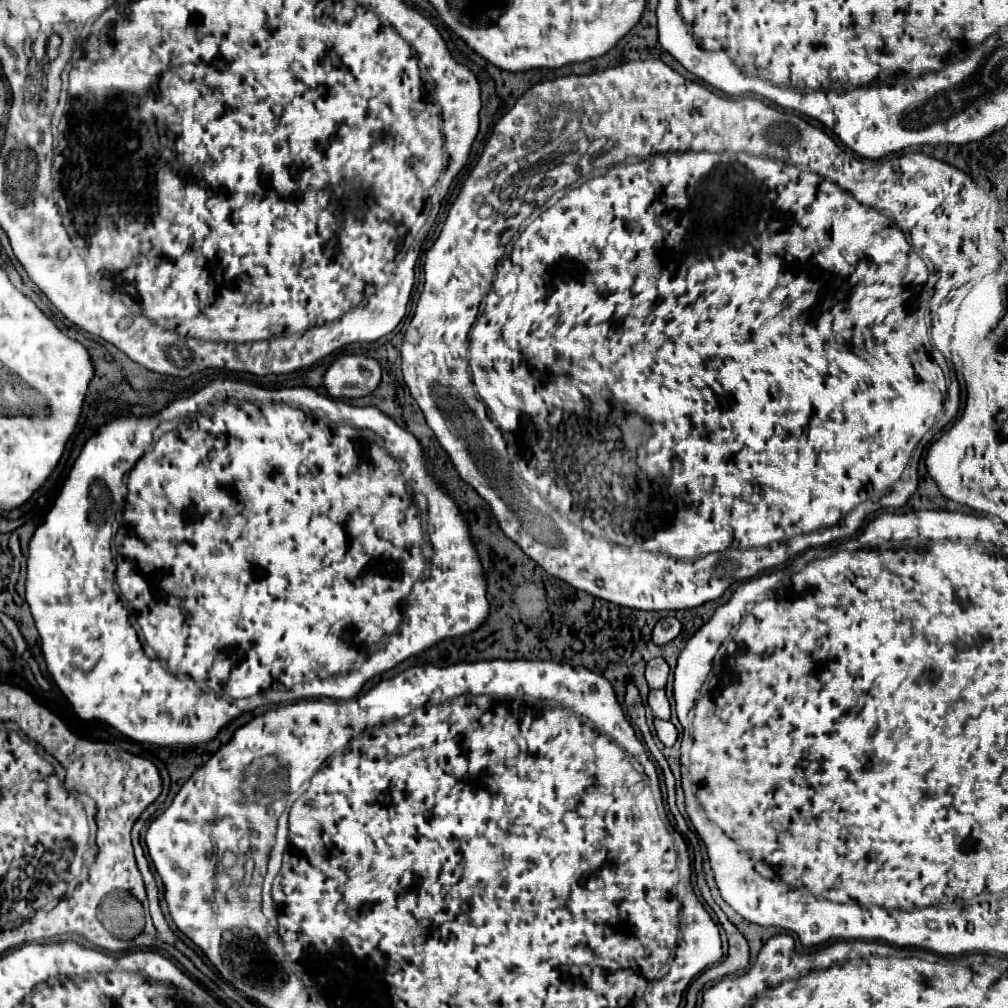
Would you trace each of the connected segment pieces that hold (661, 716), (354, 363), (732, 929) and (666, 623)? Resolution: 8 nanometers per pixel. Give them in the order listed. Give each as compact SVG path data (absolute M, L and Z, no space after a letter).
M650 690L648 704L652 708L654 718L658 718L658 720L670 720L670 702L668 702L664 690Z
M342 356L324 376L324 386L332 398L360 398L378 388L382 368L376 358Z
M698 872L698 888L700 888L700 892L702 892L702 898L704 898L704 900L712 906L712 910L716 912L716 916L718 916L718 920L720 920L720 924L722 924L726 936L728 936L728 956L724 958L724 962L720 962L718 966L706 970L704 974L700 974L700 976L692 982L692 986L688 988L688 994L690 994L690 996L698 994L698 990L700 990L706 982L712 982L714 978L730 976L730 974L734 974L734 972L738 972L738 970L744 970L744 968L748 966L748 962L750 962L750 952L748 952L748 942L746 942L746 938L744 938L744 936L738 932L738 928L726 918L726 914L716 906L716 902L714 902L712 896L710 896L710 890L708 890L708 886L706 886L706 880L704 880L704 874L702 874L702 872Z
M662 618L654 630L652 630L652 642L658 646L664 646L668 642L672 642L682 630L682 624L676 618Z

